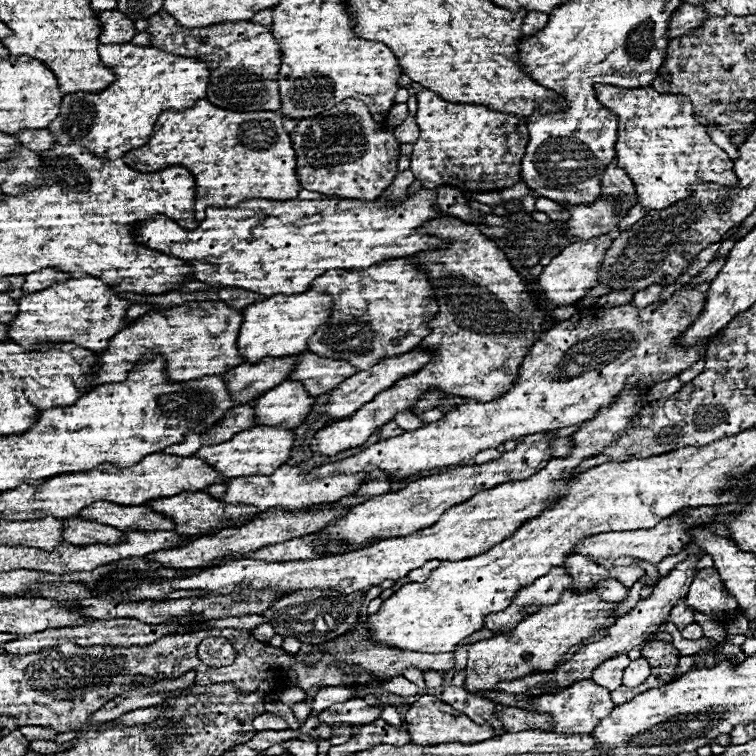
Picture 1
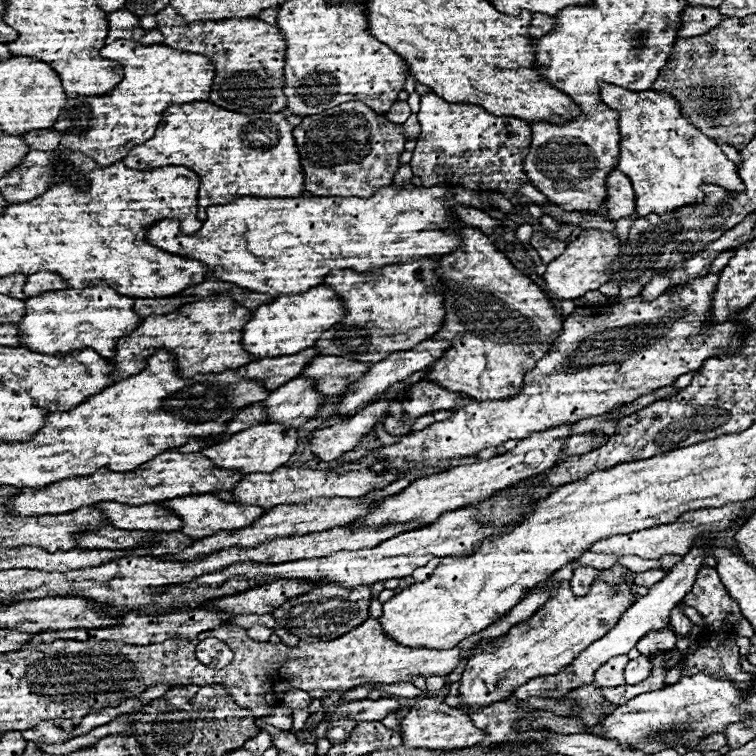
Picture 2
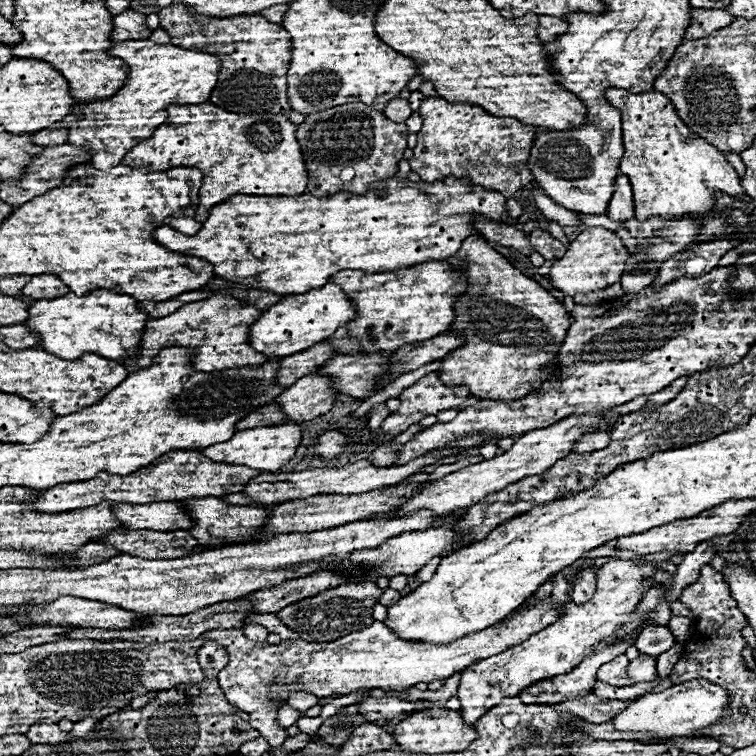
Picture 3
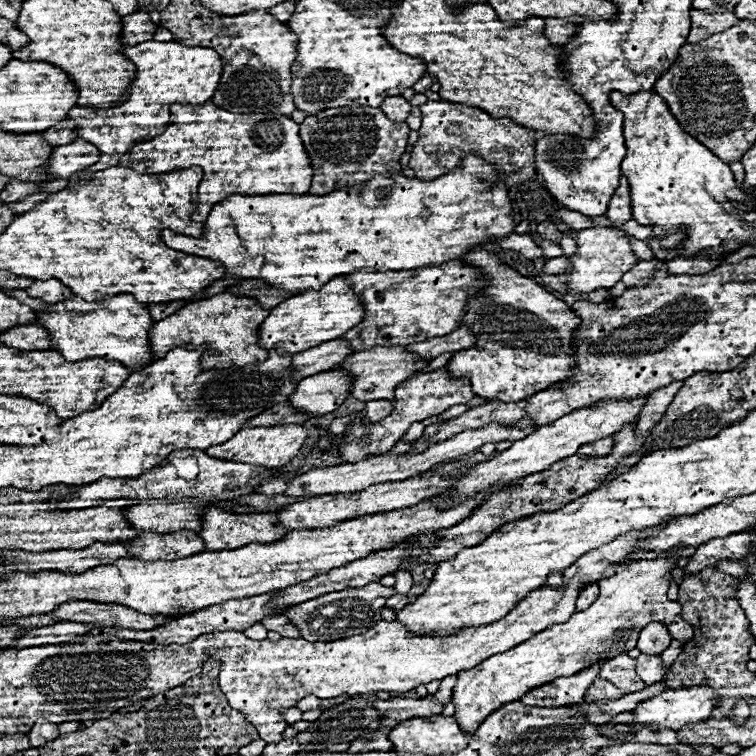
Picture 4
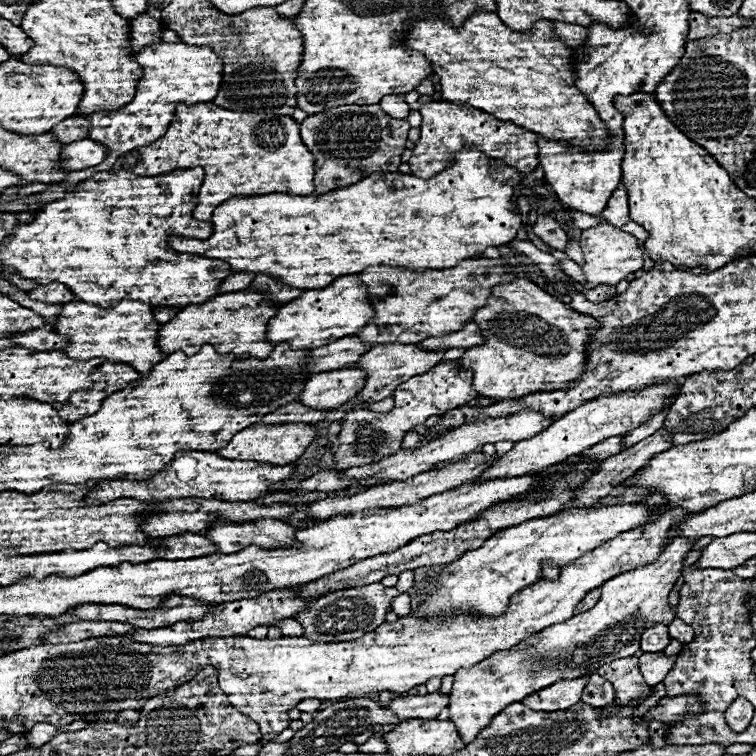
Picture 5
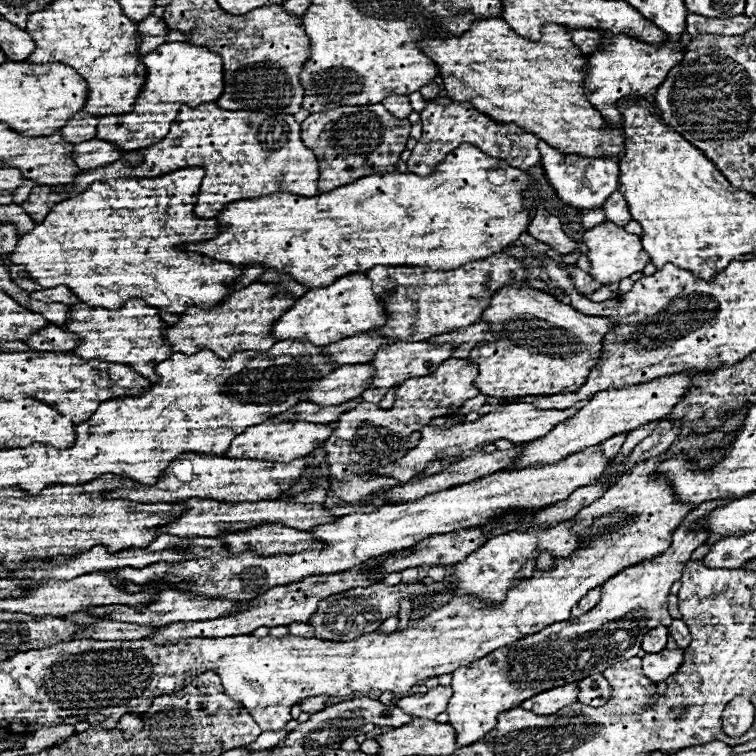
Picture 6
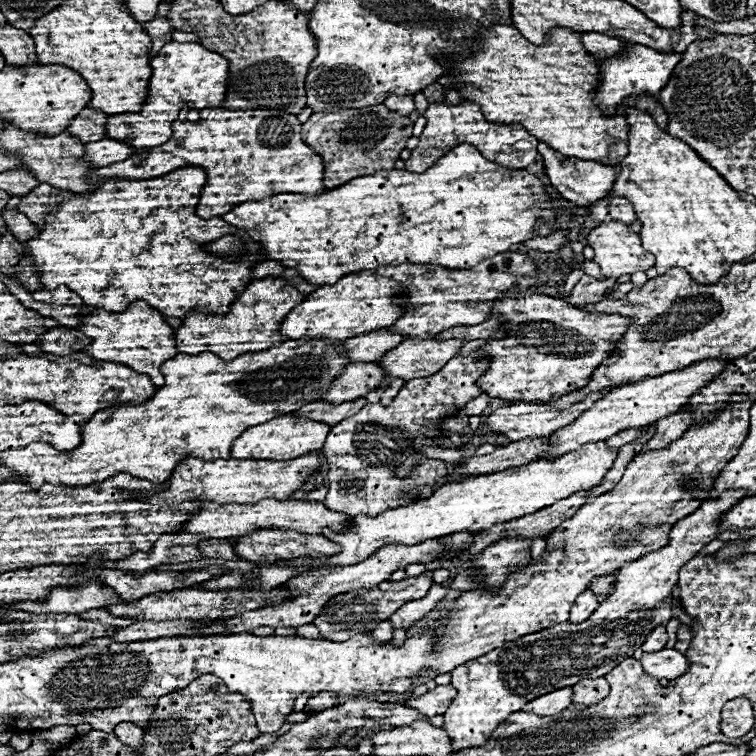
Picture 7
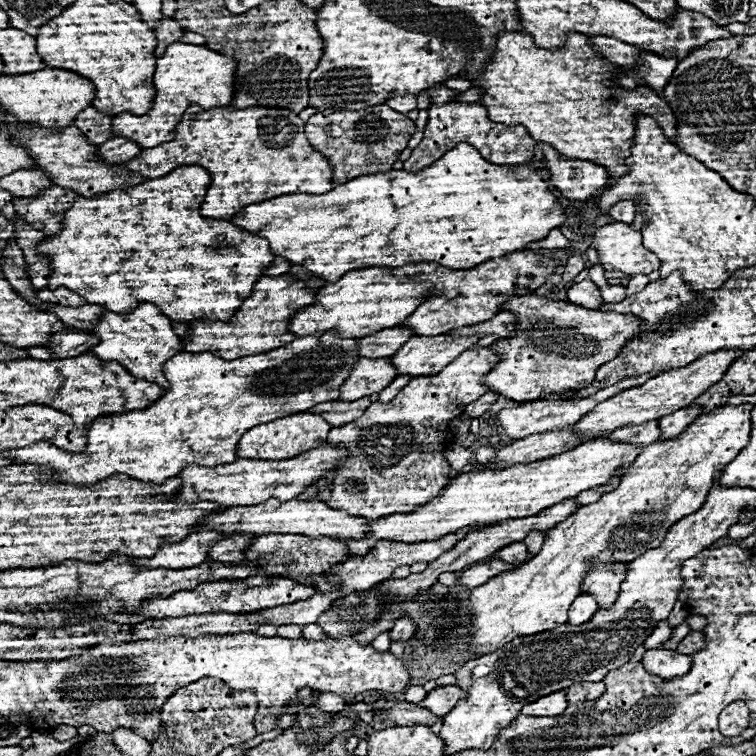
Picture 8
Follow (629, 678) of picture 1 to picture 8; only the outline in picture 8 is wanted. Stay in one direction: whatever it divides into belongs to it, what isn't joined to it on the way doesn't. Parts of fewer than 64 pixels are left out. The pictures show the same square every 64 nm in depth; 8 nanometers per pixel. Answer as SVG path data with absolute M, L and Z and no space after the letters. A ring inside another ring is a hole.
M648 650L642 658L642 664L648 672L670 680L674 676L684 676L690 670L692 658L678 654L676 650Z

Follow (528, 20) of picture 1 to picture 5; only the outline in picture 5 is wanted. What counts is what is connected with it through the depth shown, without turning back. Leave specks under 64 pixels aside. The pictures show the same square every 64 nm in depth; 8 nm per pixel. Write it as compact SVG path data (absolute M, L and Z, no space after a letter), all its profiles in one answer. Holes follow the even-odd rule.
M554 22L556 26L556 34L574 48L582 48L586 38L588 38L588 30L584 26L576 26L576 24L566 24L566 22Z

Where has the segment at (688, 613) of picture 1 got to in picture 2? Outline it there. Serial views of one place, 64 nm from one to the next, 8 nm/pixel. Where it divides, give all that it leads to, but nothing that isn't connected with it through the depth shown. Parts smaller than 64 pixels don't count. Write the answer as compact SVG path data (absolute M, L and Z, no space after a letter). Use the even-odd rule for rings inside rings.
M674 608L672 614L670 614L670 626L672 626L672 630L674 630L680 638L686 638L688 632L690 632L690 628L692 628L692 622L690 622L688 616L684 616L684 614L680 612L680 608Z

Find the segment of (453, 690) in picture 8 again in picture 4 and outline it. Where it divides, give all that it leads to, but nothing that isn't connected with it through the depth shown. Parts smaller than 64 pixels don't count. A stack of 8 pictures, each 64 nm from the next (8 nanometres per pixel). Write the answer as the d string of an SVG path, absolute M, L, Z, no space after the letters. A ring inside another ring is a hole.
M390 698L390 700L374 700L372 706L384 714L384 718L392 720L408 720L420 718L420 714L440 714L444 704L432 698Z

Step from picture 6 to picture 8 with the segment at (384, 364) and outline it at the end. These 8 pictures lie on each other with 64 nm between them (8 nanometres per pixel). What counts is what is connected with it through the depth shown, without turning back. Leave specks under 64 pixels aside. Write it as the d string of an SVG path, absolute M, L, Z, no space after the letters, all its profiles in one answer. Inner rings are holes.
M412 336L390 360L398 374L410 376L432 376L438 374L448 362L458 358L462 352L472 348L480 338L468 336Z

